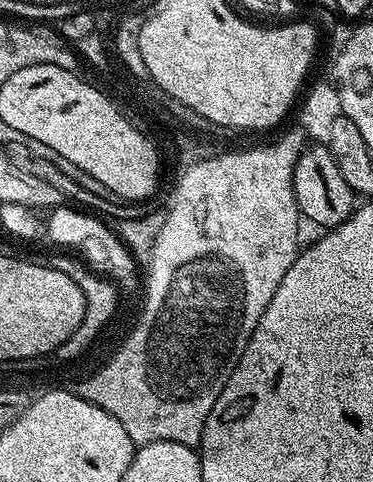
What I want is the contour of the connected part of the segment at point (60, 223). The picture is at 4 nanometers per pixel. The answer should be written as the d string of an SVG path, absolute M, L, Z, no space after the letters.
M67 205L53 207L46 218L46 234L48 232L51 240L60 245L60 248L74 250L79 248L83 263L91 271L99 275L107 276L121 291L128 291L130 294L137 291L140 283L140 271L131 251L125 241L114 231L110 230L99 217L91 213L78 212Z

